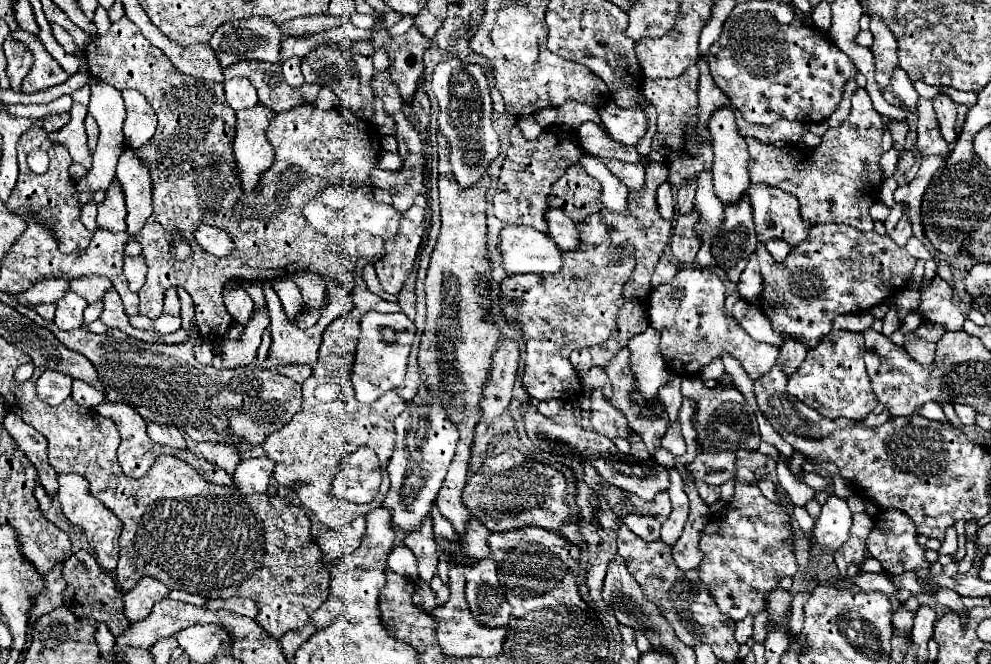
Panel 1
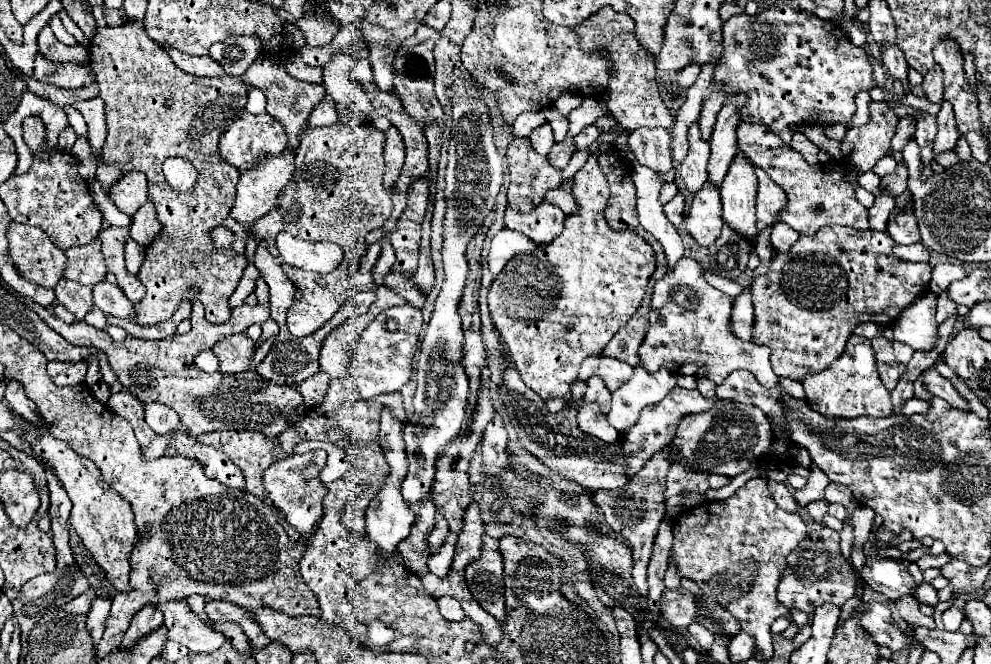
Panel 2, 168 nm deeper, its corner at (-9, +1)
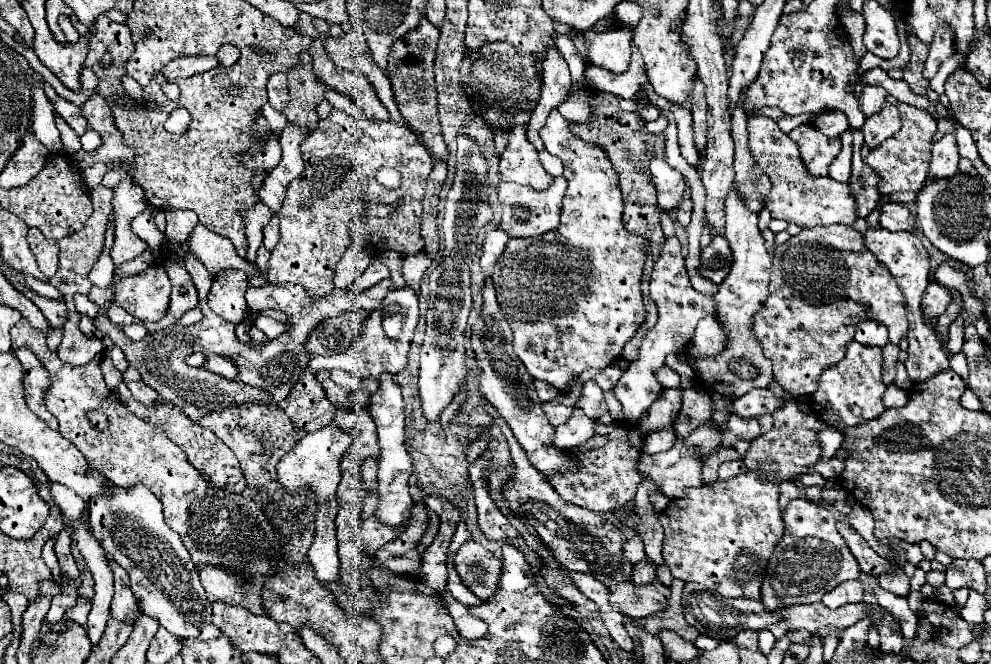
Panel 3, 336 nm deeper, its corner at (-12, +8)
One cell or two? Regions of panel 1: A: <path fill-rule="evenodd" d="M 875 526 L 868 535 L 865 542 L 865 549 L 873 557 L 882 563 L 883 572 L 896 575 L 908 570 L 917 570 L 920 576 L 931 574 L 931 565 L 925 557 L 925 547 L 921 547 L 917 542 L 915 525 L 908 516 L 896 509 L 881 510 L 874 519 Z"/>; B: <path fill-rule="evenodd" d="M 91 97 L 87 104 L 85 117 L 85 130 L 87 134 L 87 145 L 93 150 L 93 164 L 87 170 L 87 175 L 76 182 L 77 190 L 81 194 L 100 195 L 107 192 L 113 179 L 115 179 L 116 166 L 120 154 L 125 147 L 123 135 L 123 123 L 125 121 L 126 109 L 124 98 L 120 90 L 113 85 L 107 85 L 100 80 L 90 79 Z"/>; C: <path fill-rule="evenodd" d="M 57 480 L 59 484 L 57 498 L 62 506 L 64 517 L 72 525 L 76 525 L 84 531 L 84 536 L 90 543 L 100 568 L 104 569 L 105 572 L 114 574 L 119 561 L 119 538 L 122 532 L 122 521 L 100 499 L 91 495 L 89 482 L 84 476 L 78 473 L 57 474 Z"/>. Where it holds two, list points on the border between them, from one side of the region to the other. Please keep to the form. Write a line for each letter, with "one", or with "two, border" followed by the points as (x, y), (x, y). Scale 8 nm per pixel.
A: one
B: two, border (87, 112), (95, 121), (98, 129), (98, 136), (93, 149)
C: one

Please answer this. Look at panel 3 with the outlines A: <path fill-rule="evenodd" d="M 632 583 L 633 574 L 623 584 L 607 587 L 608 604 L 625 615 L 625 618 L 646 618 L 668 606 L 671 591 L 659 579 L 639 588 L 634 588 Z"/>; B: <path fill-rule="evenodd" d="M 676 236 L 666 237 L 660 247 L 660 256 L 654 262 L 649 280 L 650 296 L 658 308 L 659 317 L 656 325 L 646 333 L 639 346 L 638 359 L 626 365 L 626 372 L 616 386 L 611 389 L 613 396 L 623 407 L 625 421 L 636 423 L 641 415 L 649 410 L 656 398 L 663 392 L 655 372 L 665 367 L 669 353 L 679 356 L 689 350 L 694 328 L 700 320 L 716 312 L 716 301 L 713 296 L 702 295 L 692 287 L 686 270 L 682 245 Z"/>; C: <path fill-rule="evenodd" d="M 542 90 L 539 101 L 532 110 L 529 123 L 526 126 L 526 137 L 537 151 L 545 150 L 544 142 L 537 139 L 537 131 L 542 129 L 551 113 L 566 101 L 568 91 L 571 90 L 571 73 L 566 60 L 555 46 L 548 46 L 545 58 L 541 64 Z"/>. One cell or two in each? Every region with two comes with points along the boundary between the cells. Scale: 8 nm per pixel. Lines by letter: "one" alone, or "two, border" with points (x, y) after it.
A: one
B: one
C: one

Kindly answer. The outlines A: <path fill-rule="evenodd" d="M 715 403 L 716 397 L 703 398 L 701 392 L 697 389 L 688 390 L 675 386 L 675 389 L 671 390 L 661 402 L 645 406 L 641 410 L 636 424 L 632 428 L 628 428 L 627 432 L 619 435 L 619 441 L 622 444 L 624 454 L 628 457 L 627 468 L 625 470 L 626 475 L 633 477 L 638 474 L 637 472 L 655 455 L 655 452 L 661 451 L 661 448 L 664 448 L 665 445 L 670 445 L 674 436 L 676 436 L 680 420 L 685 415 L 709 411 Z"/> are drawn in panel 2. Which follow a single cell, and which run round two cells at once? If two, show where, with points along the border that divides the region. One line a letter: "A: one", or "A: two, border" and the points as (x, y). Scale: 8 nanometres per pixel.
A: one

